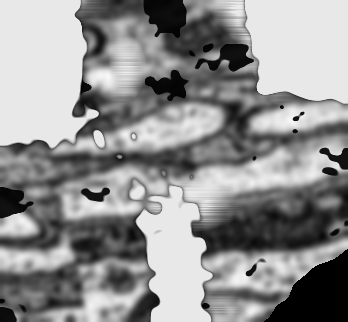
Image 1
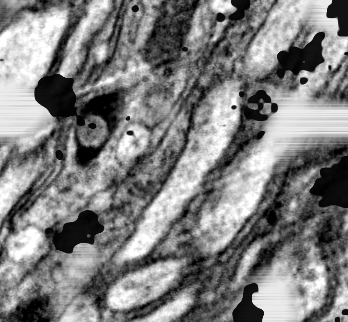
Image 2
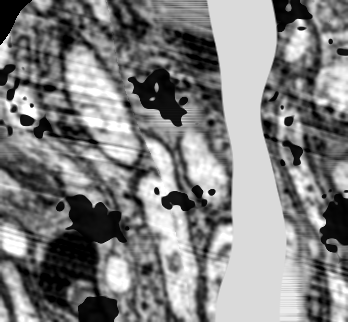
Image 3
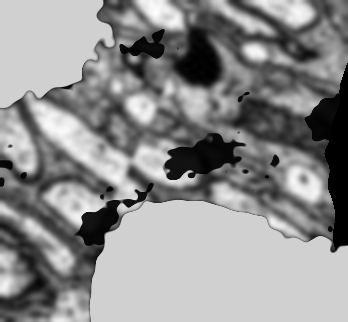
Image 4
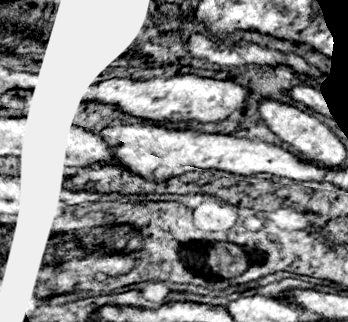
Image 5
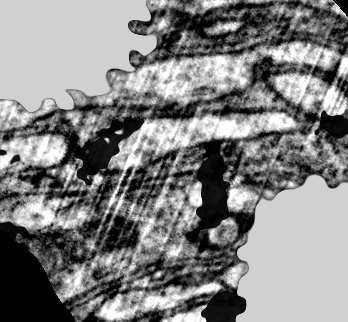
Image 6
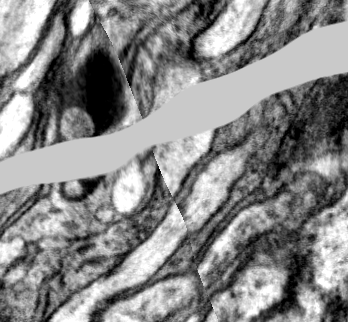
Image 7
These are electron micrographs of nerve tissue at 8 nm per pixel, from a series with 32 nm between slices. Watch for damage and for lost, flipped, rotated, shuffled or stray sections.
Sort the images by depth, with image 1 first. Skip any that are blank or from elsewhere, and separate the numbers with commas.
1, 6, 2, 5, 4, 7, 3

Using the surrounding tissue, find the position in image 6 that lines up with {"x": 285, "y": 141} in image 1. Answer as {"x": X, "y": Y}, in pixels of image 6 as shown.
{"x": 21, "y": 132}

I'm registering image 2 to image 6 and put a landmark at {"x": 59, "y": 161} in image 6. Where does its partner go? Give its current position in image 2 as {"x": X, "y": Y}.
{"x": 251, "y": 50}

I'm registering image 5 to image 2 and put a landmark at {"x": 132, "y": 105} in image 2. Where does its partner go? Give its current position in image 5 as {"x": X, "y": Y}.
{"x": 184, "y": 237}

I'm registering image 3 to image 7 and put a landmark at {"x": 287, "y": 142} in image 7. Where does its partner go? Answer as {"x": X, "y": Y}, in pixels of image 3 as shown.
{"x": 202, "y": 81}

